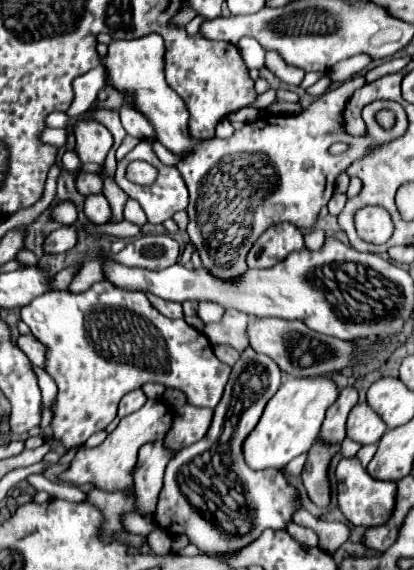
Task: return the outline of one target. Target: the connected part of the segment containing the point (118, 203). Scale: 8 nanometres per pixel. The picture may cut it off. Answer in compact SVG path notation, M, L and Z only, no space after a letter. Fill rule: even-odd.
M104 179L104 195L108 197L108 202L112 209L112 221L113 223L122 221L122 209L124 209L124 203L128 199L128 195L112 181L112 179Z

